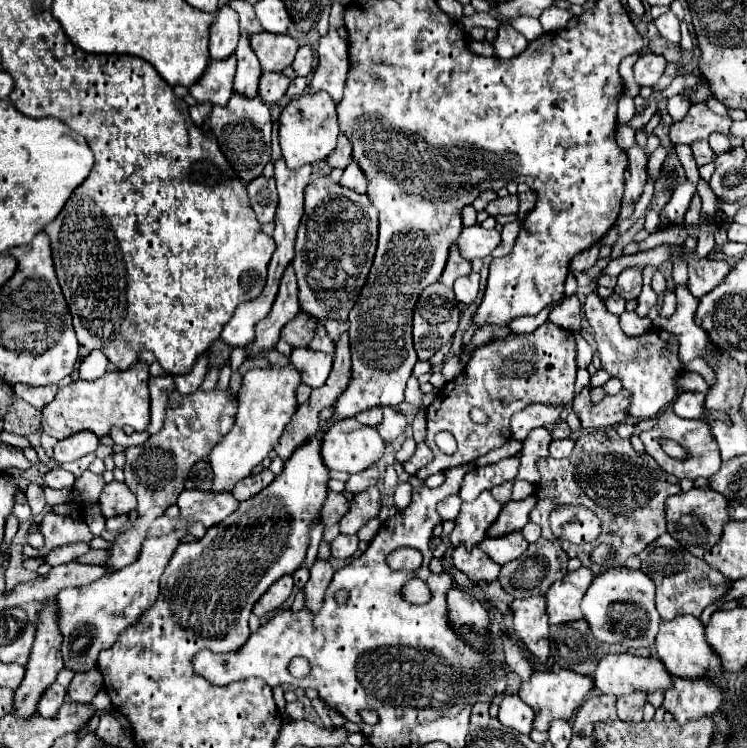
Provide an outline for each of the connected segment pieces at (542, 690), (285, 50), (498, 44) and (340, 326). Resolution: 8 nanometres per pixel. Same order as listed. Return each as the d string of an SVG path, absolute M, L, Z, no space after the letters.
M564 668L558 670L546 670L546 672L532 672L530 680L522 682L518 696L534 710L534 728L540 732L546 732L550 728L552 720L570 720L574 712L584 702L586 694L594 688L592 676L582 676L576 672L568 672Z
M270 32L250 36L250 44L264 72L282 72L284 68L292 66L300 46L298 40L292 38L290 34L270 34Z
M502 24L498 28L498 34L496 34L492 44L494 44L494 54L498 58L508 60L508 58L518 56L528 46L528 40L520 32L516 32L510 24Z
M326 320L324 326L326 326L326 332L332 340L338 340L340 334L348 330L348 322L340 322L340 320Z

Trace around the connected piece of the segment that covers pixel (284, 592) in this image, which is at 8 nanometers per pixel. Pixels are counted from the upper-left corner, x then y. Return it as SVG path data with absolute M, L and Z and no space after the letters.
M282 576L282 580L276 580L264 594L262 594L262 600L258 600L258 604L254 604L252 612L256 616L266 616L268 612L272 612L274 608L278 608L282 602L288 600L288 596L292 594L292 588L294 588L294 580L292 576Z

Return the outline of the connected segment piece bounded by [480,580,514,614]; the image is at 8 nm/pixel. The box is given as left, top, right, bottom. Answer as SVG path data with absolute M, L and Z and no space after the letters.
M498 580L480 584L480 588L486 592L486 600L488 600L494 608L498 608L502 614L508 614L508 612L510 612L508 606L510 606L510 602L514 600L514 596L510 596L510 594L500 586Z

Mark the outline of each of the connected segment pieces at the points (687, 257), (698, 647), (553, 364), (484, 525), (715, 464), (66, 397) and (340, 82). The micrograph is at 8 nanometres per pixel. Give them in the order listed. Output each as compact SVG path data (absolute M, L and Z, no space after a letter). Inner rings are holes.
M676 252L670 256L670 262L684 260L688 264L688 278L690 278L690 292L692 296L700 298L714 290L730 272L730 264L724 258L698 258L696 252Z
M676 616L674 620L662 620L660 632L654 640L656 656L666 664L666 670L672 676L682 678L698 678L698 676L710 676L718 682L720 678L720 660L710 650L708 642L704 640L704 626L694 616Z
M546 320L530 334L508 334L502 340L490 340L478 346L470 362L464 368L464 374L444 384L436 394L432 404L426 410L426 446L432 448L434 460L422 468L416 476L426 480L436 472L444 472L452 466L462 466L478 460L486 452L506 444L510 440L510 418L514 412L524 410L528 404L546 402L562 404L574 398L574 378L576 378L576 340L574 334L566 328L556 326ZM478 406L486 412L488 422L476 424L470 418L470 408ZM440 430L448 430L456 442L458 450L448 456L440 452L434 444L434 436Z
M482 492L476 500L464 502L460 508L456 528L450 532L450 544L456 548L464 544L468 550L488 538L488 530L502 510L502 504L490 492Z
M668 406L666 410L662 410L658 414L658 424L652 430L642 432L640 440L644 442L646 452L660 464L660 468L666 470L668 474L678 476L678 478L688 478L688 480L696 480L700 476L710 478L710 476L714 476L720 470L720 464L722 464L720 462L720 450L718 450L718 444L716 444L712 432L710 432L708 424L704 420L700 420L700 418L698 420L684 420L684 418L680 418L680 416L674 414L672 406ZM664 436L674 440L674 442L678 442L688 452L688 458L686 460L676 460L676 458L670 458L668 454L664 454L660 450L660 444L658 444L658 438L664 438Z
M138 360L132 368L106 372L98 380L76 380L60 388L56 398L42 410L42 428L56 440L64 440L80 430L90 430L96 436L106 436L110 426L146 430L146 426L150 424L148 378L148 364L144 360Z
M330 30L328 36L320 38L318 46L318 68L310 80L310 94L326 92L332 96L334 102L342 98L346 74L348 74L348 46L346 42L336 34L336 30Z

